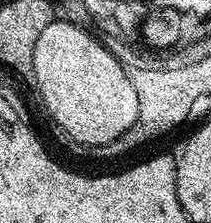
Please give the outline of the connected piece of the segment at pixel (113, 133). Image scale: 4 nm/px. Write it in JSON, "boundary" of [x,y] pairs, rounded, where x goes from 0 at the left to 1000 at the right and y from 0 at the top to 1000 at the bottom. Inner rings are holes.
{"boundary":[[[265,81],[194,170],[175,170],[175,224],[156,224],[156,372],[185,390],[185,430],[223,480],[261,556],[355,646],[479,650],[536,637],[588,601],[659,507],[649,422],[630,368],[583,300],[445,179],[393,126],[313,108]]]}

